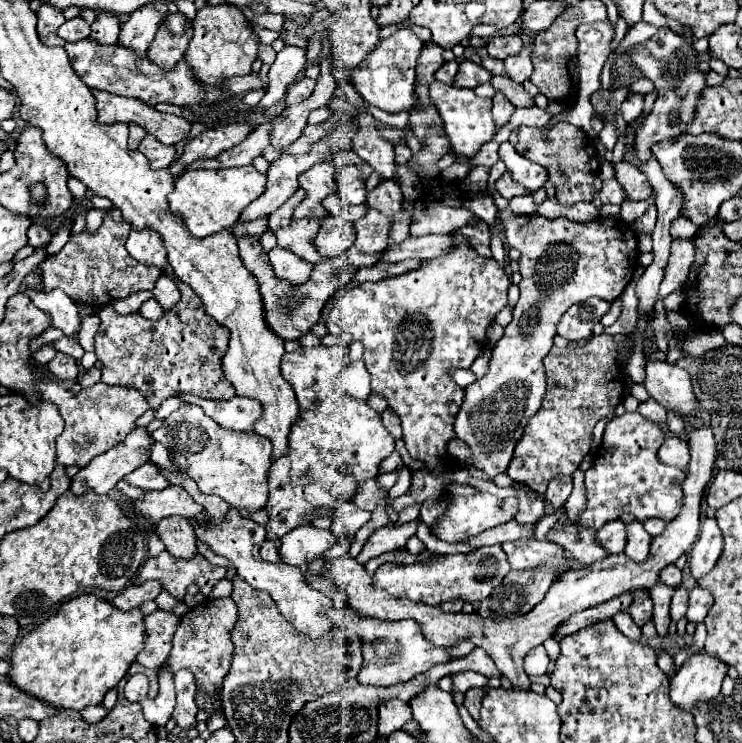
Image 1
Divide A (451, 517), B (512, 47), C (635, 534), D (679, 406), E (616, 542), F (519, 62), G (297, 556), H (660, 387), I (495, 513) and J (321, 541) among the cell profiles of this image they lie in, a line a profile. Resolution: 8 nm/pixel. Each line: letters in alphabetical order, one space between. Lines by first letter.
A I
B
C
D H
E
F
G J

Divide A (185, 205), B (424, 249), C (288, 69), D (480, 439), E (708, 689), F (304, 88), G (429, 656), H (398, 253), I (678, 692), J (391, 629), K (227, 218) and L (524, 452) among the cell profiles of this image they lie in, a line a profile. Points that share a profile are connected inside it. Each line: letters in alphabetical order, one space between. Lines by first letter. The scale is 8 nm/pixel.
A K
B H
C
D
E I
F
G J
L

